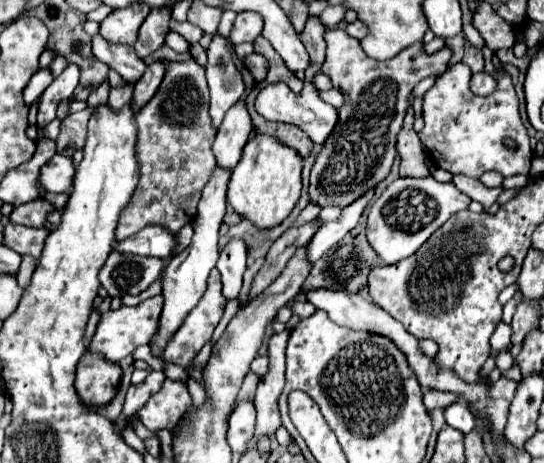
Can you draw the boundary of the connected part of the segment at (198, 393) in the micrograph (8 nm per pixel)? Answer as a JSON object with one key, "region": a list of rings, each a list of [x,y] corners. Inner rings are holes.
{"region":[[[189,377],[187,388],[192,397],[192,404],[195,407],[200,407],[205,400],[205,391],[201,385]]]}

